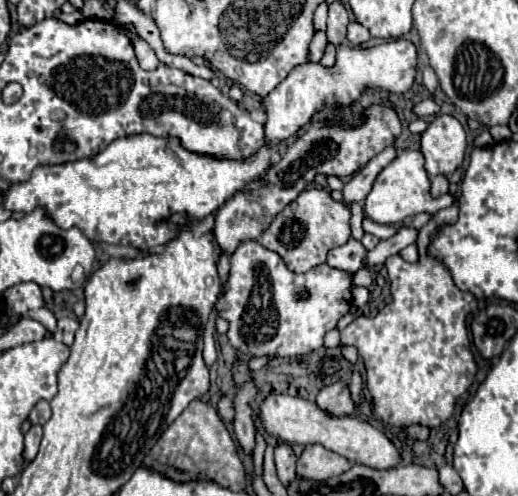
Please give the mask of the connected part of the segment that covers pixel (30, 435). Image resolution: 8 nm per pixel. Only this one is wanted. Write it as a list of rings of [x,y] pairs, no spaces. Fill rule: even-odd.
[[[32,426],[24,436],[24,450],[22,450],[24,462],[32,462],[36,458],[40,440],[42,440],[42,426]]]

